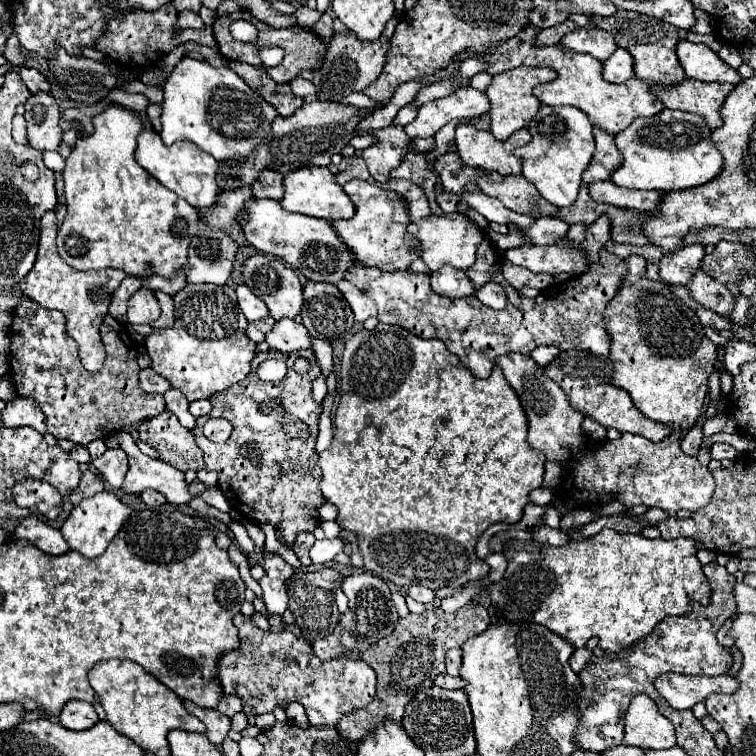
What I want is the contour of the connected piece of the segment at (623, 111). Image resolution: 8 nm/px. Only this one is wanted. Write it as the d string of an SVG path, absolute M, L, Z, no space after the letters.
M527 26L515 38L509 38L507 42L499 42L499 46L495 46L491 50L483 50L483 54L491 54L491 66L487 66L485 72L501 74L505 70L520 66L553 68L557 72L557 78L549 84L539 84L533 90L533 94L539 98L539 102L549 104L549 106L575 106L587 114L591 124L601 126L611 134L625 130L637 116L653 116L663 110L663 102L659 102L649 92L647 82L637 80L637 78L627 80L623 84L605 82L603 76L599 74L601 62L597 58L591 58L589 54L583 54L583 52L567 50L561 44L547 46L547 48L537 46L535 44L537 32L539 32L537 28Z

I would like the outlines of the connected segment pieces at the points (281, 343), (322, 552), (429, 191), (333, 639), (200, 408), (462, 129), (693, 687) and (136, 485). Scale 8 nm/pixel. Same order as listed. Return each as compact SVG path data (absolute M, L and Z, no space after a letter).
M283 318L275 324L275 328L267 334L265 340L273 350L281 352L295 352L295 350L311 350L311 334L303 324L297 324L295 320Z
M323 538L323 540L317 540L311 548L311 560L315 566L327 566L329 562L335 560L335 556L339 552L343 552L343 546L345 542L341 538Z
M421 152L405 154L401 166L391 172L391 178L395 178L395 180L407 178L407 180L415 182L417 186L423 186L423 190L427 194L427 200L429 200L429 206L431 206L431 212L437 214L437 216L443 214L443 210L435 202L435 194L433 194L435 174L429 170L429 160L425 158L425 154L421 154Z
M335 626L335 630L329 636L321 638L321 640L315 640L313 642L313 652L321 660L331 660L337 654L343 654L343 646L339 646L339 626Z
M195 400L195 402L189 404L189 412L191 412L195 418L209 414L209 410L211 410L211 402L209 402L209 400Z
M459 124L455 130L455 148L463 166L483 168L487 172L521 174L521 160L513 154L517 146L525 146L531 140L527 128L517 130L509 140L499 142L491 132L479 130L471 124Z
M663 674L655 680L657 692L675 708L689 710L697 702L703 702L713 692L733 694L739 682L735 676L683 676L683 674Z
M121 428L116 435L120 448L129 458L129 470L125 474L121 490L125 494L139 496L145 488L161 492L169 504L187 504L191 500L191 494L187 490L187 482L183 478L183 472L175 470L171 464L163 460L153 460L145 456L131 434L126 428Z

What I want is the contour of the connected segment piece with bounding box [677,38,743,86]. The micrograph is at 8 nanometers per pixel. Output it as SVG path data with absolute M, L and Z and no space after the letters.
M683 38L677 44L677 56L689 78L701 82L729 82L733 86L743 80L737 70L727 66L711 48L703 44L691 44Z

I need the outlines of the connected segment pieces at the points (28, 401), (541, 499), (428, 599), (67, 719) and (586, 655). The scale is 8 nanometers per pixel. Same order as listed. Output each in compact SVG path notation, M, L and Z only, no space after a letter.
M13 398L7 402L3 408L3 424L7 428L17 428L17 426L31 426L37 432L45 434L45 418L39 410L39 406L33 402L33 398Z
M537 488L531 492L531 502L535 504L549 504L553 500L553 490L549 488Z
M411 586L409 588L409 596L421 604L431 604L435 600L435 592L431 592L425 586Z
M71 700L63 706L59 714L59 724L63 724L67 730L87 730L99 722L97 712L91 704Z
M591 638L585 646L581 646L581 648L575 648L575 652L573 652L573 656L571 656L571 660L569 660L569 664L571 664L571 668L575 670L575 672L579 672L579 670L583 670L583 666L589 662L589 658L591 658L591 654L593 654L593 648L597 646L597 638Z

